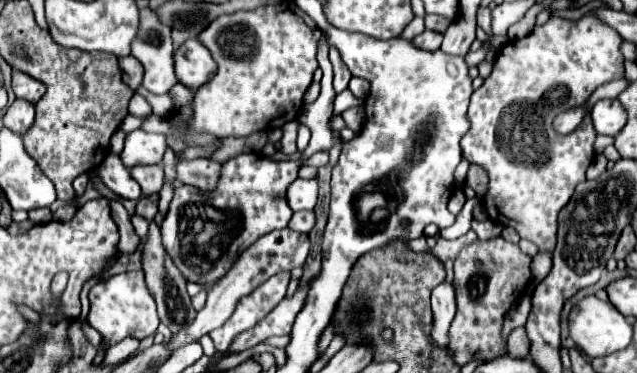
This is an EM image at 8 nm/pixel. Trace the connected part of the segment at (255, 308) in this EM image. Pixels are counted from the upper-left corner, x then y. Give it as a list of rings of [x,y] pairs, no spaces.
[[[277,273],[269,281],[265,281],[261,287],[257,287],[251,295],[243,297],[237,303],[237,309],[231,315],[231,319],[219,329],[215,329],[213,333],[209,333],[209,337],[215,343],[215,349],[219,353],[225,353],[231,341],[241,331],[247,331],[253,325],[257,325],[285,297],[287,285],[289,285],[289,273]]]

